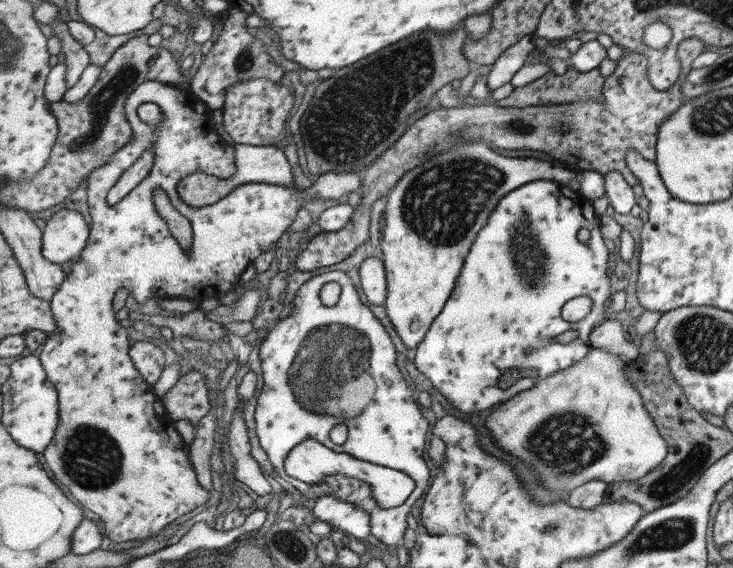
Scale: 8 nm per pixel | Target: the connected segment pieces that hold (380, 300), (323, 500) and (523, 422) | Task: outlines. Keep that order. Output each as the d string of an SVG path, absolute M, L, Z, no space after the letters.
M367 257L359 268L363 294L372 304L385 306L388 295L388 274L382 258Z
M334 494L321 496L315 502L312 512L315 518L347 531L357 539L365 540L372 535L370 512L352 502L340 500Z
M590 347L592 351L588 358L502 403L484 422L494 442L511 456L531 466L540 482L550 491L571 492L591 480L601 480L607 484L635 482L652 471L667 454L666 442L653 424L641 393L627 377L633 360L623 360L618 354L607 352L604 348Z

